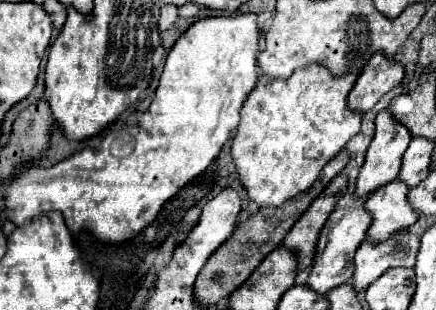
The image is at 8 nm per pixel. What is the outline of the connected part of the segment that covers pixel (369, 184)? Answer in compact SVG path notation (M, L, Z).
M381 110L375 118L375 136L367 148L367 154L365 154L365 162L361 166L361 172L359 172L359 178L357 178L357 184L355 184L355 196L357 198L363 198L363 196L369 196L373 194L377 188L393 182L399 174L399 166L401 166L401 158L403 158L403 152L407 150L409 142L411 142L411 134L409 130L405 130L405 126L401 126L391 114L387 114L389 110Z

